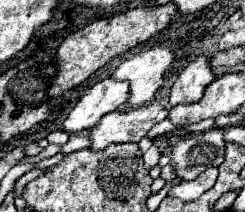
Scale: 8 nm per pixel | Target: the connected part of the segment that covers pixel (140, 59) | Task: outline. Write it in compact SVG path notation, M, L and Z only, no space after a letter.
M165 46L151 48L123 60L113 72L113 78L127 80L131 84L131 96L125 106L131 108L149 104L155 98L155 92L161 88L163 76L173 60L175 52Z

